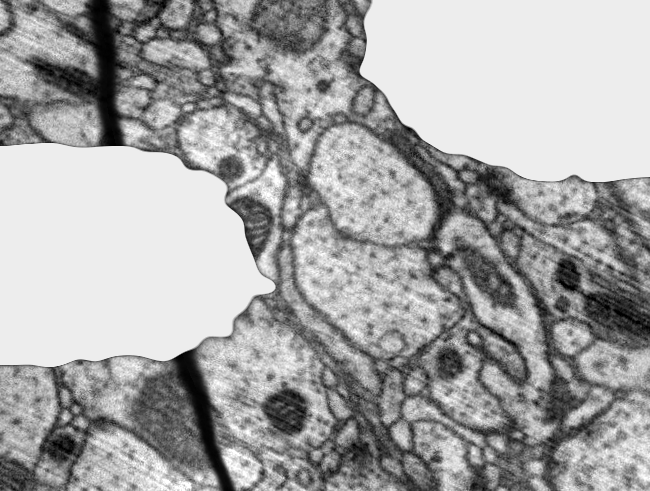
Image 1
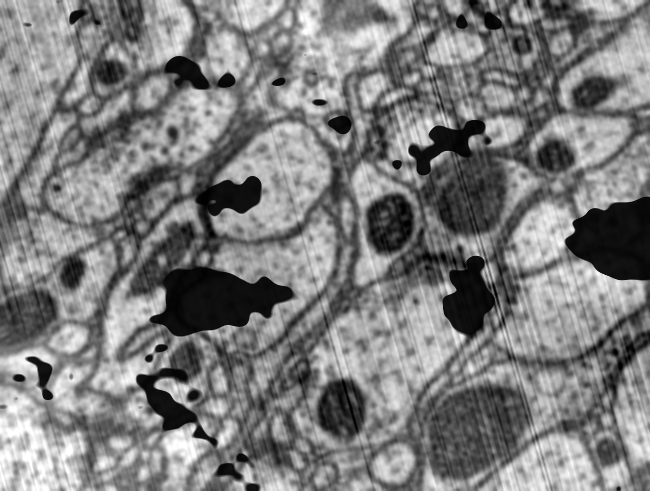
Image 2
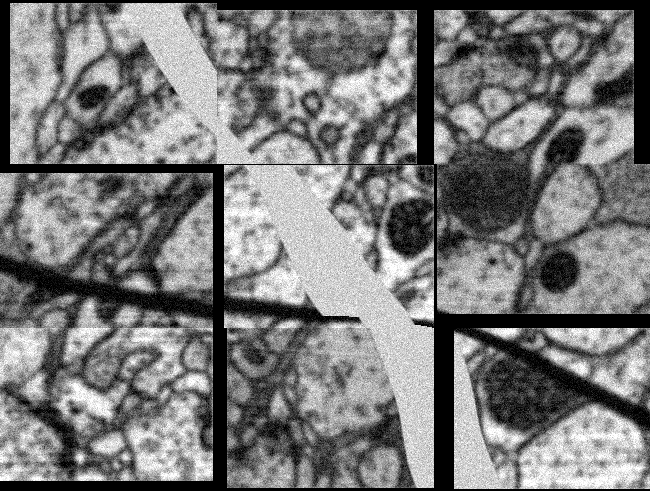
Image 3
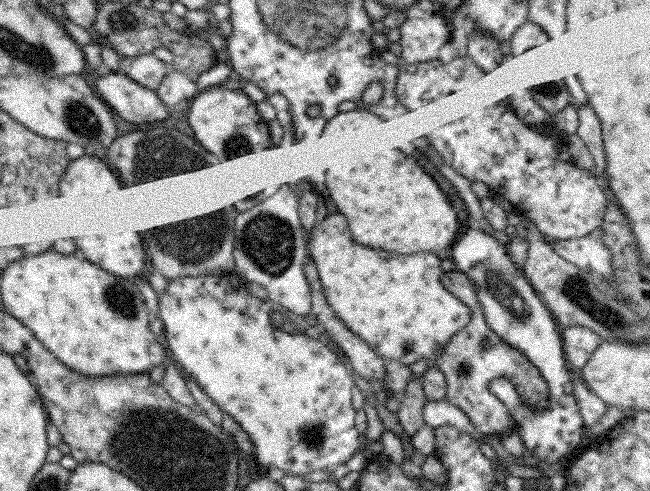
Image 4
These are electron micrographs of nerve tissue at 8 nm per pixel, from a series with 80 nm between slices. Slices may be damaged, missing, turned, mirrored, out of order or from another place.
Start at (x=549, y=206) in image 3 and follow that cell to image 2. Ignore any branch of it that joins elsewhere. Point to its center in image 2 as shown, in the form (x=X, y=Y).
(x=549, y=226)

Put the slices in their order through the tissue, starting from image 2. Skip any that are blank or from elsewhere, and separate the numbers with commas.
2, 1, 4, 3

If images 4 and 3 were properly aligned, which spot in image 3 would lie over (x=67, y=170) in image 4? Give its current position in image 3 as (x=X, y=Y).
(x=591, y=182)

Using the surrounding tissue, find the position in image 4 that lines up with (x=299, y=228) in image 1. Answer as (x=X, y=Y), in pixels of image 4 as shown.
(x=318, y=240)

